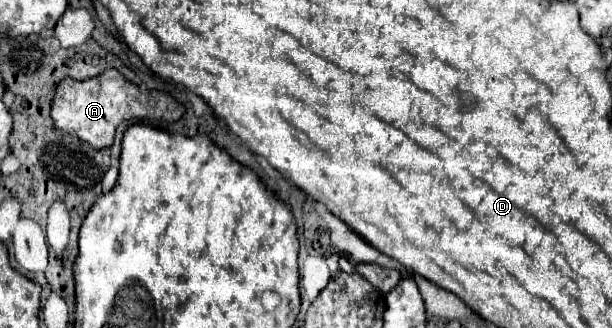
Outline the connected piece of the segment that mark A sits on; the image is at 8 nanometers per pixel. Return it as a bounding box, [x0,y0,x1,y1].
[51,70,185,150]

